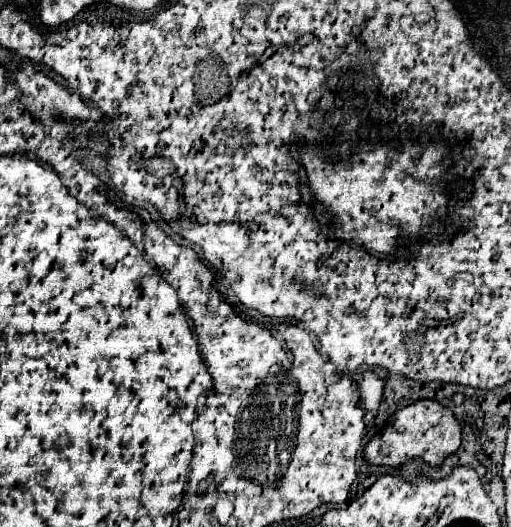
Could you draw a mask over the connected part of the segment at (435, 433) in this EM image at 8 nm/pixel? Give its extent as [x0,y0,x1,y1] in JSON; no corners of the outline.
[363,399,461,469]

